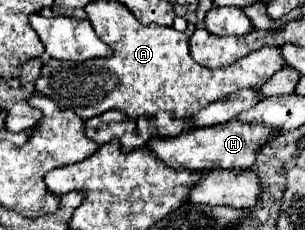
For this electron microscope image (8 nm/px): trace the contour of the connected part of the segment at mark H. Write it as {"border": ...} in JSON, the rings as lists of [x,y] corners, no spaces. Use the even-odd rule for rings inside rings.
{"border":[[[228,121],[222,125],[200,127],[178,137],[154,139],[148,149],[154,151],[168,167],[174,169],[194,169],[194,171],[210,171],[210,169],[250,169],[256,163],[256,153],[264,147],[278,131],[266,129],[256,123]]]}

